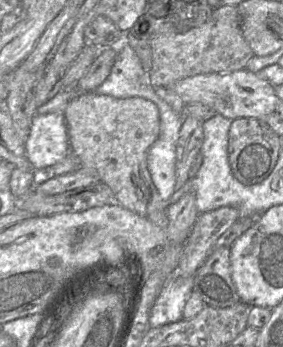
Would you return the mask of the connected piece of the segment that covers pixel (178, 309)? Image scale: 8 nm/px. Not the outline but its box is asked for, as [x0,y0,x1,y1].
[149,276,194,328]

